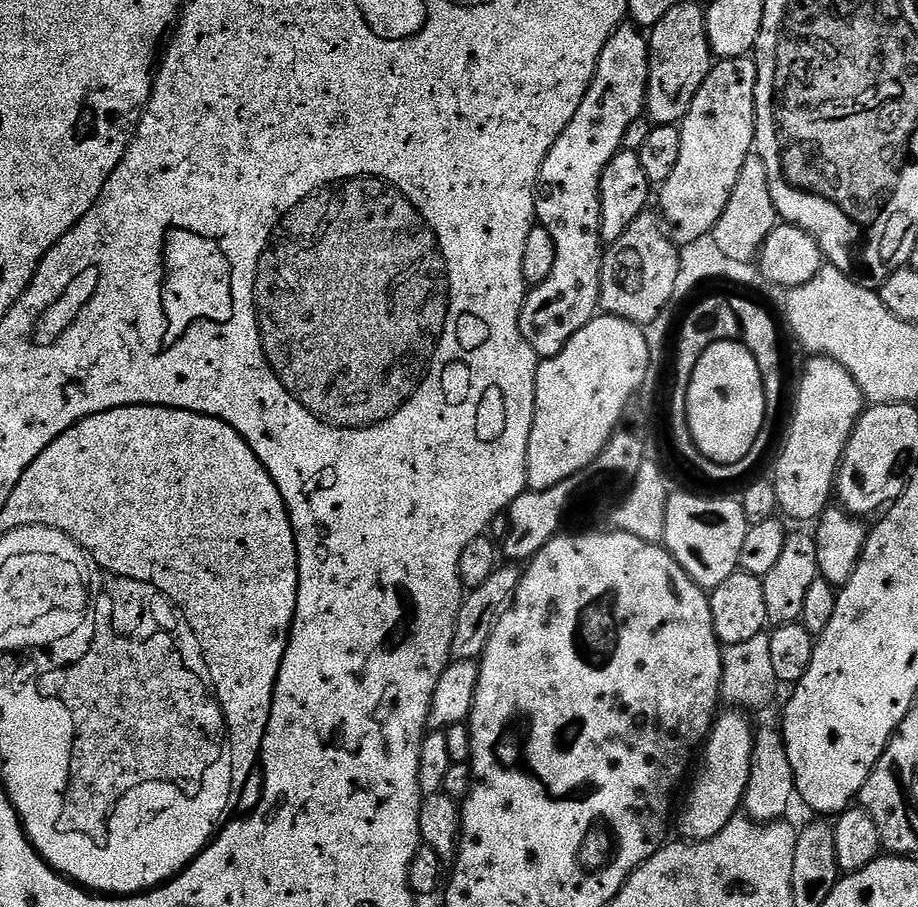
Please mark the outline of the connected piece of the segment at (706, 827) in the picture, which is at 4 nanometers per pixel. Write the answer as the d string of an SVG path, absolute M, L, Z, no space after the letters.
M728 710L728 713L717 715L716 722L709 732L706 743L702 748L704 761L700 764L700 773L692 784L692 793L684 804L684 813L680 816L680 832L685 841L699 842L714 838L730 822L733 816L741 811L744 791L750 782L750 766L752 765L752 746L754 741L754 727L747 720L745 713L740 710Z

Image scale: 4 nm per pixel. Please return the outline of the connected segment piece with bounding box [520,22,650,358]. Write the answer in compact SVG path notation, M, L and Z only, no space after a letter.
M625 22L610 34L602 54L598 58L598 66L590 86L586 90L586 98L582 98L582 106L578 106L578 114L570 118L570 126L562 130L558 142L550 150L546 162L542 162L542 170L536 183L536 219L539 227L550 230L550 238L554 238L556 261L554 270L550 270L550 278L546 282L535 285L524 297L524 308L520 312L520 329L536 351L537 357L556 356L564 349L566 342L582 330L597 315L600 307L600 275L604 265L606 245L602 238L602 202L600 201L600 183L602 170L612 161L617 152L624 148L624 135L630 124L643 117L648 99L648 54L650 40L641 29L631 22Z

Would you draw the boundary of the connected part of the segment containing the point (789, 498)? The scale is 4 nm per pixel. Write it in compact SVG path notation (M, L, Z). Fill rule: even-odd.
M812 356L800 376L800 389L794 392L796 409L791 409L790 423L786 428L786 439L774 460L774 483L778 494L778 509L785 512L792 520L819 521L828 511L836 486L836 475L840 469L840 459L844 457L846 446L850 442L850 434L856 423L860 421L866 407L866 401L858 382L845 370L837 360L825 356Z

